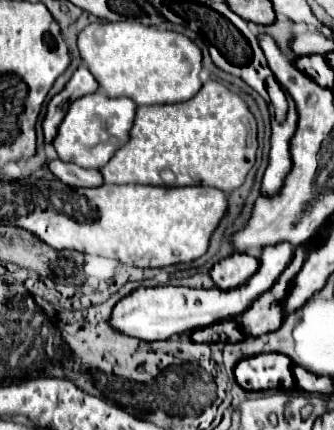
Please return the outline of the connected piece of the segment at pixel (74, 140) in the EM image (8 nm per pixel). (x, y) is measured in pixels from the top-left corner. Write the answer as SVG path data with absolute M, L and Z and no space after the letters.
M101 93L79 97L69 105L65 119L59 125L53 147L61 161L81 165L85 169L99 169L109 161L109 157L129 139L129 125L133 125L137 105L127 99L113 99Z

